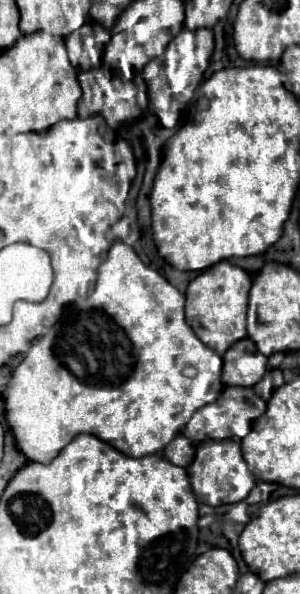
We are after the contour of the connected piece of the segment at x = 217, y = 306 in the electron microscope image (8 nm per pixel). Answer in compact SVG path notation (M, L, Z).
M219 262L189 282L185 294L187 324L199 336L199 340L203 340L203 344L213 348L215 352L219 352L219 356L223 356L223 352L227 352L231 344L247 336L245 320L247 320L249 290L251 290L251 276L243 268L237 268L229 262Z

